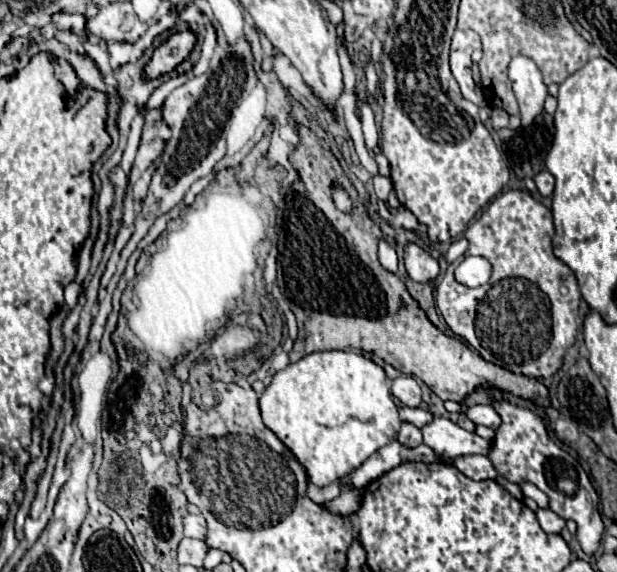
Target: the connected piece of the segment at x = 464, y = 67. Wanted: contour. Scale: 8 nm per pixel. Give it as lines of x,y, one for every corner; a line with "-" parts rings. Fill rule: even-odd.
455,30
453,42
451,42
451,72
453,72
455,80
459,82
461,94
467,100
475,102
478,107
485,108
489,106
489,102
479,88
477,88
477,94
475,94
475,82
473,82
473,76
471,76
471,52
475,48
481,48
481,40
479,40
477,32

